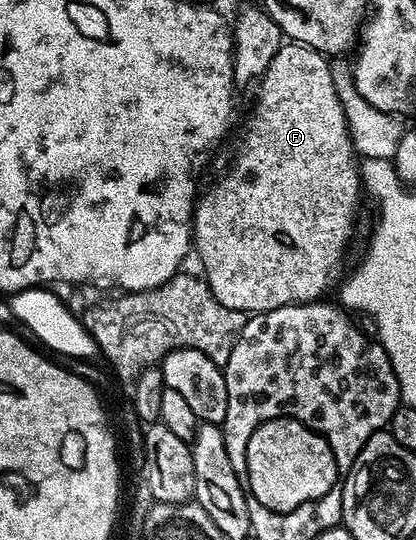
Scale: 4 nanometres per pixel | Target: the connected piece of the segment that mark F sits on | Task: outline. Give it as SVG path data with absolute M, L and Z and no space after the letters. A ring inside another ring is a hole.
M288 41L279 47L277 56L263 73L259 95L255 98L255 107L251 110L251 119L243 130L243 139L239 142L239 155L235 158L235 167L216 184L212 190L198 195L193 215L193 250L199 253L199 262L203 265L202 277L207 287L217 296L225 308L241 310L248 315L263 314L273 308L294 306L296 302L314 302L322 299L331 286L331 281L339 274L343 266L343 253L347 250L347 241L355 230L355 213L359 210L359 190L361 194L361 175L354 144L351 142L349 128L342 111L341 101L333 84L332 63L328 55L299 42Z

